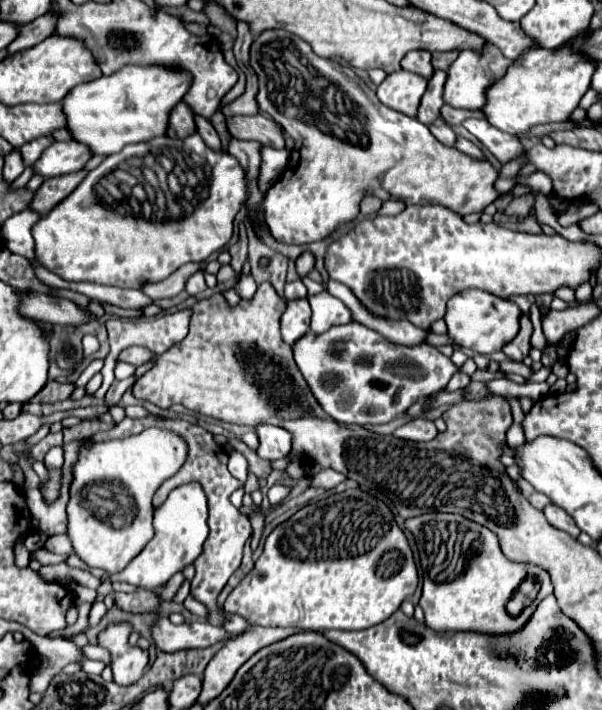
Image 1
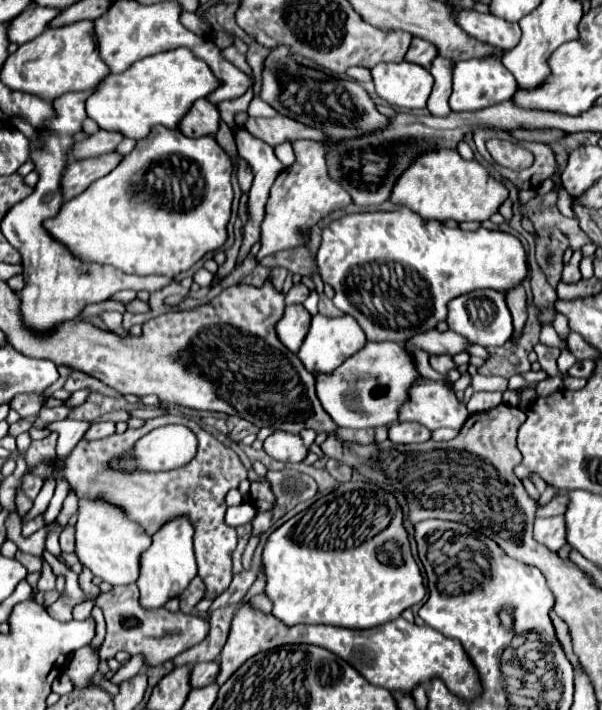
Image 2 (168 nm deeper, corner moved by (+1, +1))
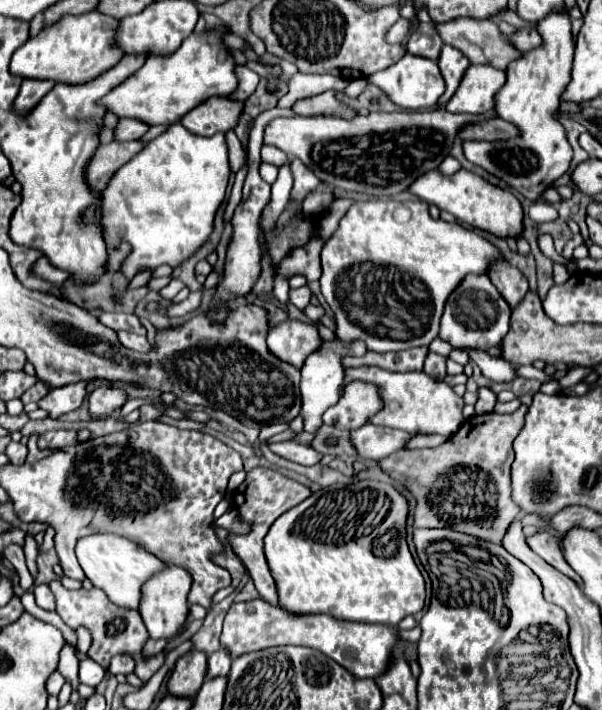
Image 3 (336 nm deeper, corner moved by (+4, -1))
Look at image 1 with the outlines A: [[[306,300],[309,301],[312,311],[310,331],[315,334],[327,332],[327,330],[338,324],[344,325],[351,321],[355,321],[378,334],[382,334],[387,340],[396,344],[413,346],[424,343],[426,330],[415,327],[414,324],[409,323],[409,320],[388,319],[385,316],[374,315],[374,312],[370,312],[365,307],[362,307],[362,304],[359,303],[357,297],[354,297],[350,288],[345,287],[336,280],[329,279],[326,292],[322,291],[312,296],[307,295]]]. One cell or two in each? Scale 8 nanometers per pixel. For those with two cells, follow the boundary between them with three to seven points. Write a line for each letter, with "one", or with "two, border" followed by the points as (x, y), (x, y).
A: two, border (326, 292), (328, 291), (334, 295), (345, 306), (352, 320)

